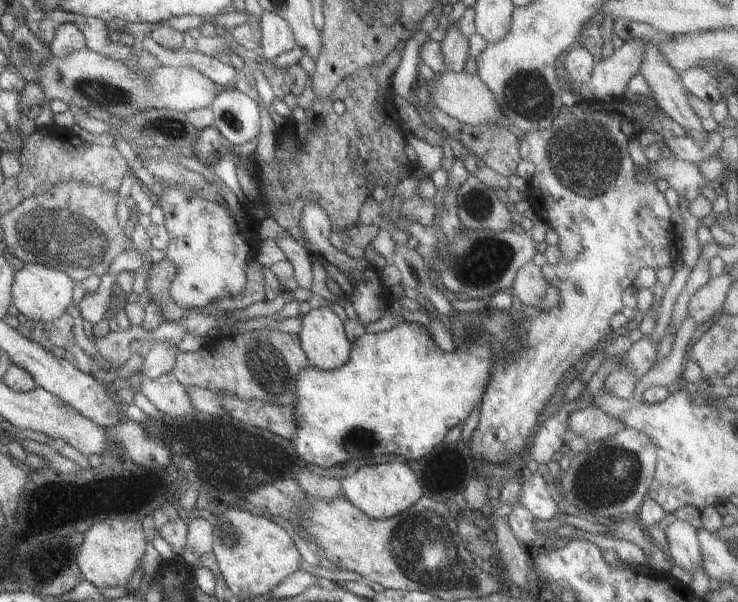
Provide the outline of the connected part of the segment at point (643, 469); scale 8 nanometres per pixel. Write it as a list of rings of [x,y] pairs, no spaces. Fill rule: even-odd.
[[[626,429],[612,434],[600,442],[589,442],[584,452],[570,456],[570,466],[566,470],[553,469],[556,481],[572,480],[574,492],[584,502],[584,511],[573,512],[585,516],[587,513],[608,518],[611,522],[632,517],[647,498],[650,483],[655,473],[658,448],[650,442],[648,434]]]

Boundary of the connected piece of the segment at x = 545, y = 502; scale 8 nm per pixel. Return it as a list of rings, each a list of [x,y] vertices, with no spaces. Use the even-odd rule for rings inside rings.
[[[523,471],[520,494],[517,498],[517,504],[530,510],[535,518],[551,520],[561,512],[542,477],[542,472],[531,474]]]

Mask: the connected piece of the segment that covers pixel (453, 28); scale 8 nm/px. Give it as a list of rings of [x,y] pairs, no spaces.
[[[452,22],[446,36],[444,36],[444,40],[440,43],[440,52],[442,52],[442,58],[444,58],[444,64],[446,64],[448,71],[455,73],[464,72],[466,58],[470,56],[468,54],[468,40],[458,30],[458,22]]]

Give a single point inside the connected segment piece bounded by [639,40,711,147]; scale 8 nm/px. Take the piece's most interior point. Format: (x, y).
(665, 84)

